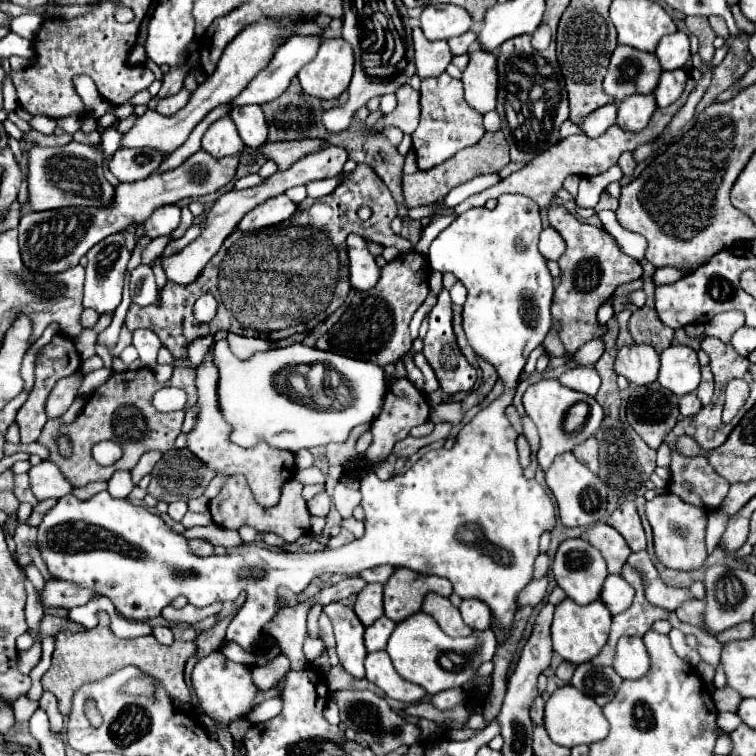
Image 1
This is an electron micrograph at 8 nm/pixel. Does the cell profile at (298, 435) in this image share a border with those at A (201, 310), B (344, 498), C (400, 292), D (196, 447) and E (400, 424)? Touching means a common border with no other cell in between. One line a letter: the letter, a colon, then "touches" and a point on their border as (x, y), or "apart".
A: apart
B: apart
C: touches (350, 356)
D: touches (227, 423)
E: touches (382, 407)

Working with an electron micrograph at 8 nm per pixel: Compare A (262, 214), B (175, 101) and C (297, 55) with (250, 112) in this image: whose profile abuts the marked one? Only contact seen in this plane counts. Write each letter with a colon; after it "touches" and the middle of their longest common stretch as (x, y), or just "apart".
A: apart
B: apart
C: touches (246, 104)

